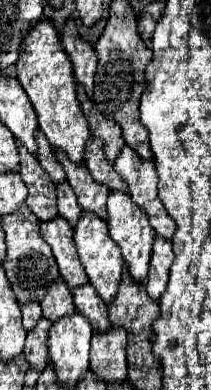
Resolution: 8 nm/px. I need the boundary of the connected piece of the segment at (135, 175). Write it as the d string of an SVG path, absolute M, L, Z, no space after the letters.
M124 145L122 151L120 151L120 155L114 161L114 169L128 183L132 201L136 205L140 205L148 213L154 231L160 237L172 239L176 223L168 215L168 211L164 209L162 201L158 199L158 193L156 193L158 175L154 173L154 163L142 159L134 149L130 149L128 145Z

